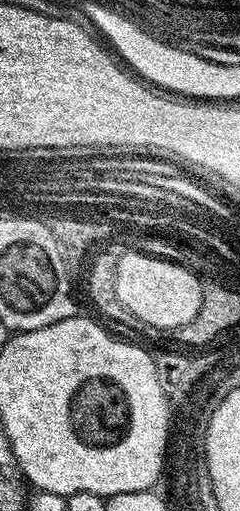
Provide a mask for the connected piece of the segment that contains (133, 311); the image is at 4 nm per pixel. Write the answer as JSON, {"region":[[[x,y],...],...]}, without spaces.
{"region":[[[133,249],[128,254],[121,254],[116,263],[116,295],[129,316],[154,323],[163,322],[165,327],[192,320],[198,314],[195,284],[199,275],[184,268],[182,264],[140,251]]]}

